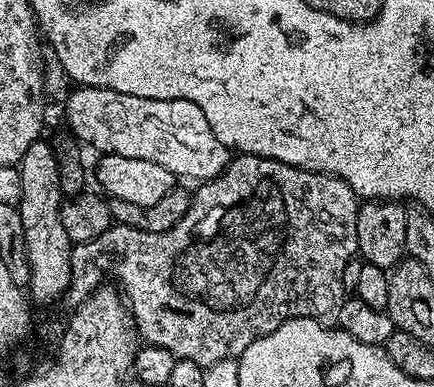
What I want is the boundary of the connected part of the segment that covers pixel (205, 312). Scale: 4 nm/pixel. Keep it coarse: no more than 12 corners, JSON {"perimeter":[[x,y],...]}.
{"perimeter":[[238,153],[164,233],[111,225],[137,334],[237,359],[326,321],[344,180]]}

